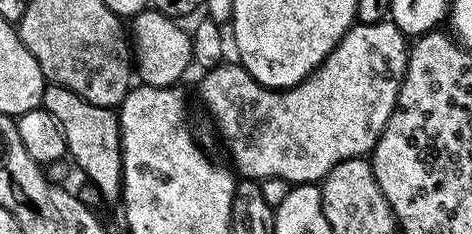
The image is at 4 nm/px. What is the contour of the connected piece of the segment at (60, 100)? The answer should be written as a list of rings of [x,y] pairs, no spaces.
[[[57,86],[47,87],[42,103],[66,135],[69,159],[78,163],[79,170],[98,187],[104,199],[117,201],[122,194],[122,127],[118,124],[117,111],[90,104],[80,94]]]

